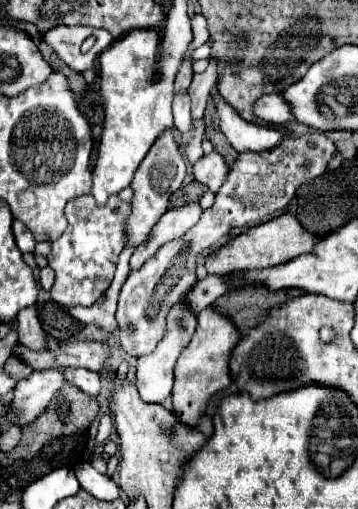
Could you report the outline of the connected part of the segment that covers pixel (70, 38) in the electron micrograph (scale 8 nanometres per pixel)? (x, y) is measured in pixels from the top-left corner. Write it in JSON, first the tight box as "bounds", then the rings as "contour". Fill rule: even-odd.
{"bounds":[43,25,113,73],"contour":[[[59,25],[59,27],[49,29],[47,33],[43,33],[43,41],[59,55],[61,61],[65,61],[71,69],[81,73],[81,71],[91,69],[95,65],[97,55],[113,43],[113,37],[111,37],[111,33],[103,35],[101,29],[93,29],[93,27],[65,27],[65,25]],[[89,35],[95,35],[97,41],[87,53],[81,53],[81,43]]]}

